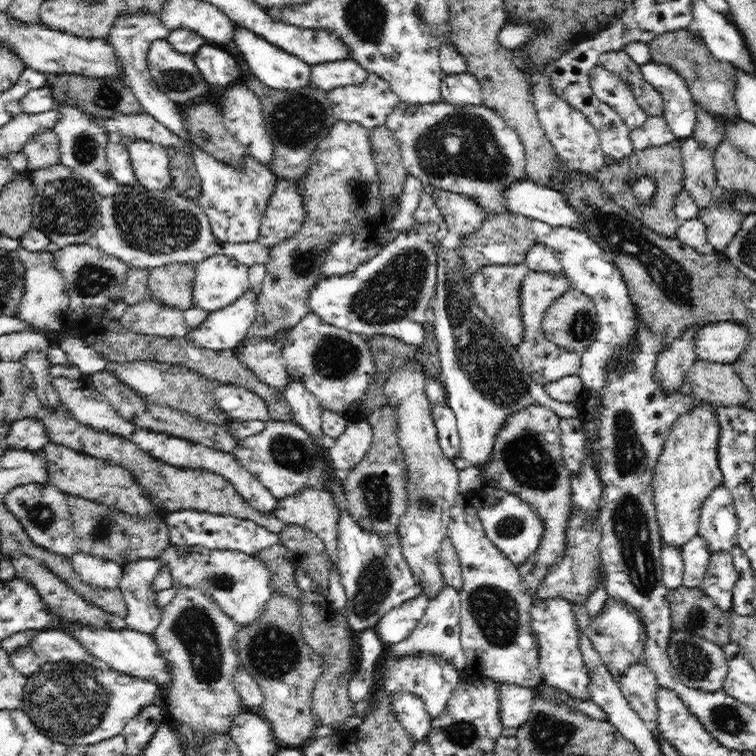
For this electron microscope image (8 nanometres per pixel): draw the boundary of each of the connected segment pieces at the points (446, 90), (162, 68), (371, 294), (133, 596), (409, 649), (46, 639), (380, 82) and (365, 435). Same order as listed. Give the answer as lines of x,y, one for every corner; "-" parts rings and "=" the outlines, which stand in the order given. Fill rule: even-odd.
467,70
447,75
441,82
441,95
444,101
456,106
483,104
482,85
=
166,39
152,41
147,67
158,89
178,105
211,94
212,88
201,77
192,56
179,54
=
425,185
425,188
422,190
422,196
420,196
419,205
413,214
413,220
415,221
413,222
413,226
410,230
401,231
398,233
396,238
390,241
387,246
383,246
381,248
379,254
376,254
374,258
370,258
364,265
358,266
356,270
352,272
352,274
324,277
323,279
320,279
320,282
316,283
316,286
312,287
312,290
309,290
309,310
311,313
316,314
320,319
323,320
323,322
326,322
331,326
348,330
349,332
363,336
365,339
371,338
375,335
383,335
396,337
398,340
405,342
406,344
412,344
415,346
418,346
424,342
424,339
427,335
424,324
430,320
430,307
433,297
435,296
436,282
439,278
439,276
437,276
437,267
439,266
439,264
437,264
437,246
440,246
440,242
446,238
446,233
449,231
448,225
446,224
440,209
436,206
433,197
433,190
434,187
431,185
=
141,559
123,566
119,588
126,601
125,621
130,630
152,634
161,621
161,609
154,602
156,592
152,590
160,564
158,559
=
448,585
440,589
435,597
429,599
428,606
421,621
406,640
396,645
386,645
381,658
392,655
392,657
403,657
406,655
417,655
418,653
430,653
444,657
448,663
454,663
458,672
467,668
464,649
460,640
460,597
459,590
=
56,628
37,631
28,644
33,652
49,663
70,661
75,664
94,664
96,658
86,652
75,638
69,636
64,630
=
369,73
362,84
334,88
327,93
338,121
357,122
367,129
384,125
399,101
388,81
374,73
=
367,420
347,421
344,432
335,438
334,446
328,450
333,468
345,474
370,448
373,440
373,428

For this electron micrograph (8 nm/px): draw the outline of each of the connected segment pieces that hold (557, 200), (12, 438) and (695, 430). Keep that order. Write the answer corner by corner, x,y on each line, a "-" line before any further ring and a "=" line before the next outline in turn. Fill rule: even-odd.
514,179
503,190
504,205
512,213
539,220
550,226
585,230
579,214
565,201
564,195
544,184
528,179
=
24,418
12,422
8,434
3,438
4,447
16,450
29,450
36,452
49,442
47,430
35,418
=
703,401
702,406
680,414
673,422
652,478
652,500
656,505
662,545
681,547
699,535
699,518
704,501
712,490
723,486
719,443
720,420
718,406
714,403

